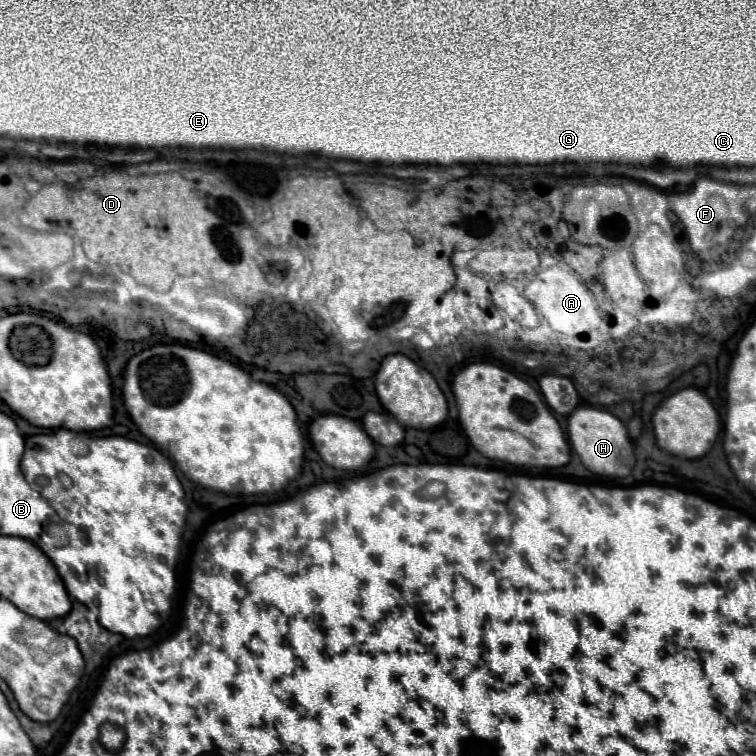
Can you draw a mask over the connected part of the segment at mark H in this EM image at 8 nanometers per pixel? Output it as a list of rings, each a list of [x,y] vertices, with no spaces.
[[[581,405],[575,409],[575,413],[569,415],[567,423],[567,433],[573,451],[581,457],[581,463],[595,475],[617,475],[617,477],[627,477],[635,465],[635,455],[633,455],[633,443],[627,435],[627,429],[623,423],[611,415],[609,411],[595,409],[589,405]]]

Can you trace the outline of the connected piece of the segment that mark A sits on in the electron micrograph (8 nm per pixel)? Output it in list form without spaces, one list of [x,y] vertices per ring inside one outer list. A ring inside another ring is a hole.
[[[549,267],[539,271],[527,285],[525,285],[525,297],[535,305],[537,313],[563,335],[583,335],[591,329],[597,329],[601,323],[601,311],[597,307],[597,301],[593,293],[587,289],[587,285],[575,275],[575,271],[567,267]]]

